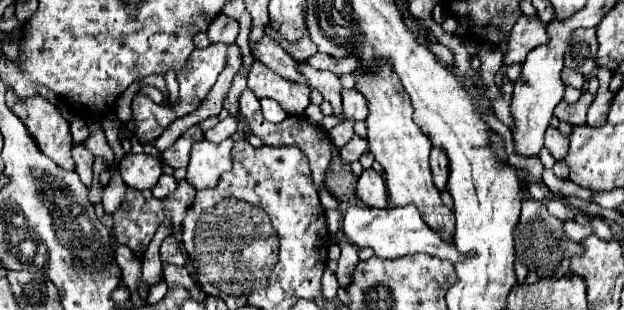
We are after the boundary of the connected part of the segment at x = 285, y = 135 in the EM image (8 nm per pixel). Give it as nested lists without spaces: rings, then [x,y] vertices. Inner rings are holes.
[[[243,91],[241,99],[239,99],[239,113],[241,117],[247,119],[249,123],[249,129],[253,135],[257,135],[265,145],[273,145],[273,147],[287,147],[287,145],[295,145],[299,147],[305,157],[309,159],[309,165],[311,165],[311,171],[313,171],[313,181],[315,181],[315,187],[319,189],[323,179],[325,179],[325,171],[329,167],[329,161],[331,161],[331,141],[329,141],[329,135],[317,127],[317,125],[311,125],[303,115],[289,115],[285,121],[281,121],[279,125],[273,125],[269,121],[263,119],[261,115],[261,107],[259,107],[259,99],[253,95],[253,91]]]

